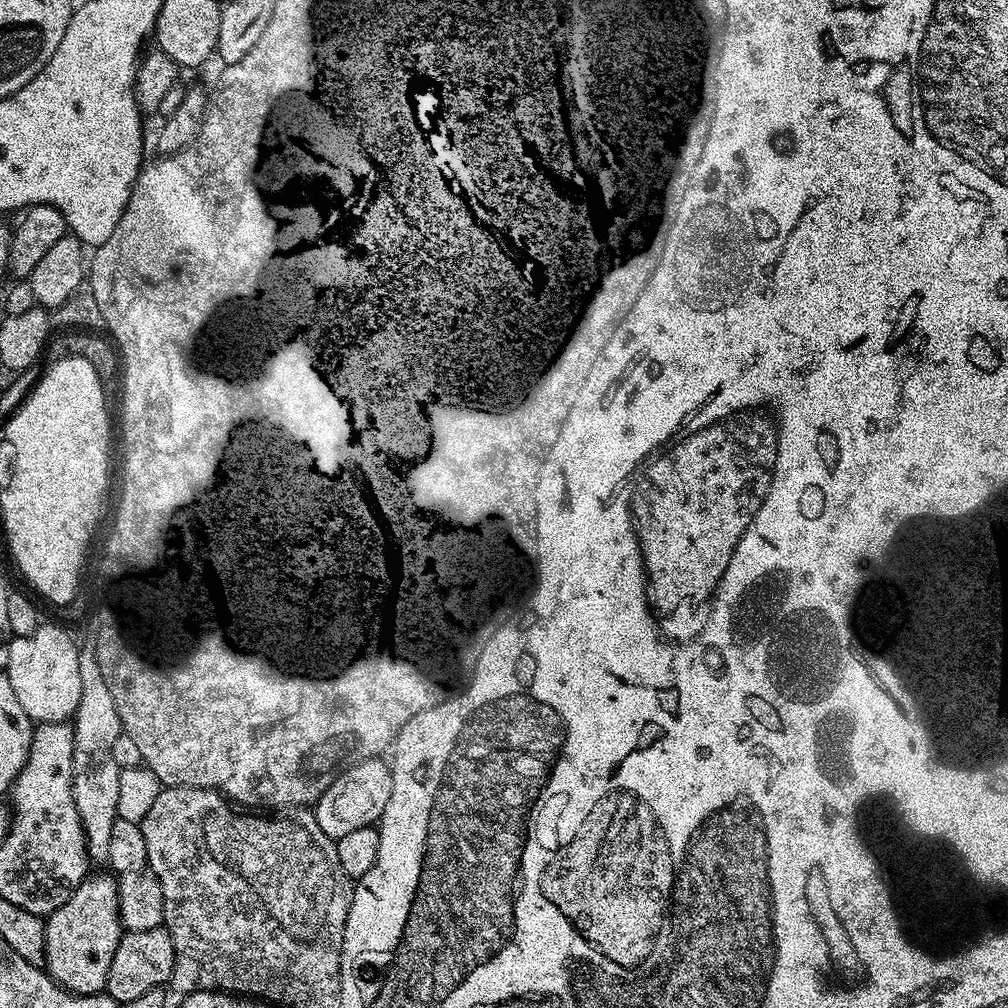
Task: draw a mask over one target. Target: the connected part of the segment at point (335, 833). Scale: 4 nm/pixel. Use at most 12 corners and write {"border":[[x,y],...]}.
{"border":[[352,764],[314,805],[334,841],[373,827],[392,785],[378,764]]}

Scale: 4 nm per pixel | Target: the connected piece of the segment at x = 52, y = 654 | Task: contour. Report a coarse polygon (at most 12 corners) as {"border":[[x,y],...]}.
{"border":[[42,626],[9,639],[6,671],[33,722],[75,716],[75,639]]}

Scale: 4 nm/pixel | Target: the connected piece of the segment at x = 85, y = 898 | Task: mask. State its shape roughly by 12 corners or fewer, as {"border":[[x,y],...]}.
{"border":[[115,875],[85,876],[44,926],[46,971],[105,991],[122,935]]}

